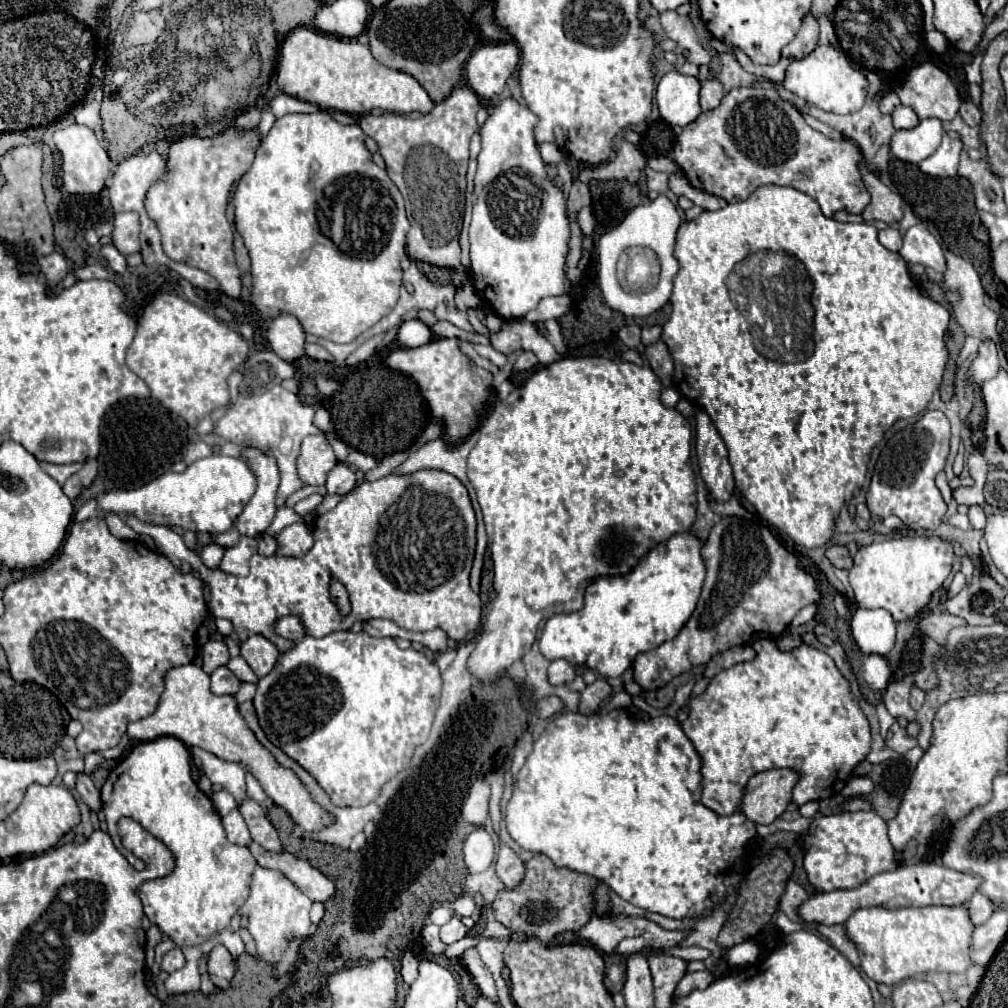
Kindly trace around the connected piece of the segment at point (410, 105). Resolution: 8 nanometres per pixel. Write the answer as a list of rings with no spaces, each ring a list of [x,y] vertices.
[[[310,26],[294,28],[285,38],[280,50],[278,86],[290,96],[318,104],[322,110],[340,110],[354,116],[368,114],[374,108],[404,114],[428,114],[434,108],[434,100],[414,76],[376,62],[366,44],[328,36]]]

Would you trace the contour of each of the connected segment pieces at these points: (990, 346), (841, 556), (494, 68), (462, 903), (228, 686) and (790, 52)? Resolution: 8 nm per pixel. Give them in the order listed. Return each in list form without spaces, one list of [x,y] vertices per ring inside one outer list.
[[[982,340],[980,348],[978,348],[978,356],[970,366],[970,380],[976,382],[978,386],[982,386],[984,380],[994,378],[998,372],[1000,364],[998,364],[998,352],[996,352],[996,344],[992,340]]]
[[[834,544],[834,546],[828,546],[826,550],[826,558],[840,570],[848,570],[852,568],[852,556],[848,552],[848,548],[844,544]]]
[[[514,42],[484,44],[466,62],[468,84],[482,100],[498,96],[520,60],[520,48]]]
[[[459,897],[453,902],[434,902],[430,910],[434,910],[438,907],[445,907],[451,911],[454,911],[461,917],[471,917],[471,915],[475,911],[476,904],[472,898]]]
[[[226,666],[216,668],[212,674],[212,692],[214,694],[236,694],[242,686],[240,680],[236,680],[236,676],[232,676],[232,672]]]
[[[808,12],[808,16],[804,16],[802,20],[800,30],[796,32],[796,38],[782,50],[782,56],[792,56],[800,60],[808,56],[816,48],[816,44],[818,44],[818,20]]]

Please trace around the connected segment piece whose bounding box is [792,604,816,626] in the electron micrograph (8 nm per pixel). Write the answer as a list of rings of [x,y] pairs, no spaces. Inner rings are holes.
[[[808,604],[806,608],[802,608],[802,610],[796,614],[796,618],[792,620],[792,624],[794,624],[794,626],[806,624],[808,620],[812,620],[812,618],[814,618],[814,614],[816,614],[816,604]]]

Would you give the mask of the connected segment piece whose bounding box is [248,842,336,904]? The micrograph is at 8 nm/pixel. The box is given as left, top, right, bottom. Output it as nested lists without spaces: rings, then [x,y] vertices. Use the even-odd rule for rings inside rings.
[[[252,842],[248,848],[252,850],[256,862],[262,868],[276,868],[276,870],[284,872],[298,888],[302,888],[302,892],[310,900],[324,904],[334,896],[334,892],[336,892],[334,882],[330,878],[326,878],[322,872],[318,872],[316,868],[312,868],[306,860],[298,860],[288,852],[282,852],[282,854],[268,852],[256,842]]]

